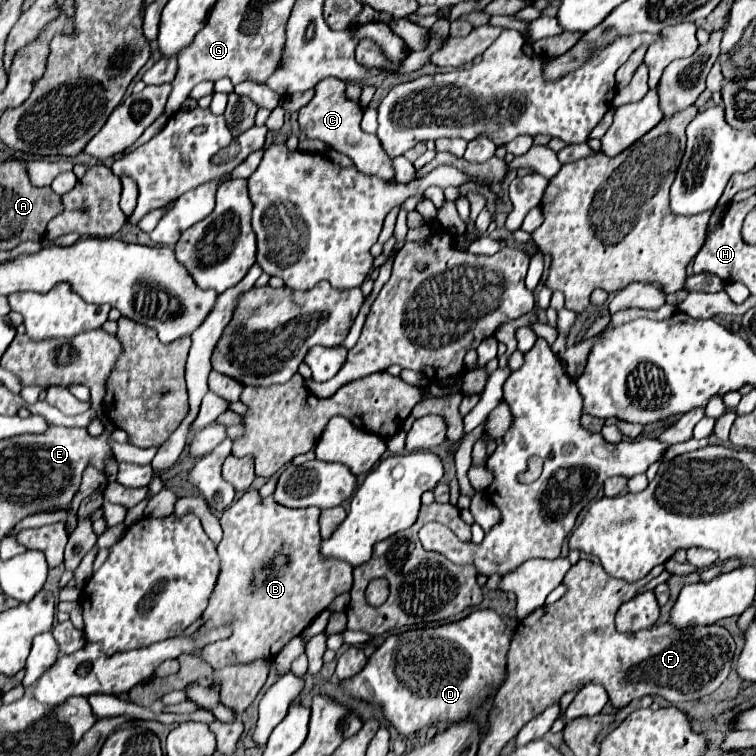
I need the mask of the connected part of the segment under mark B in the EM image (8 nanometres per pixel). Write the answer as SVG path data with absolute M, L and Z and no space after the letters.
M257 490L245 492L221 514L223 540L217 546L217 552L221 556L221 574L209 606L203 614L207 622L205 626L201 626L201 630L209 630L215 624L231 624L233 636L209 644L199 652L199 656L203 656L203 660L209 662L215 670L221 670L229 664L253 662L257 658L273 660L291 638L299 636L333 602L333 598L351 590L353 566L343 560L323 560L323 554L319 552L319 516L319 508L291 510L275 504L273 498L259 498Z

